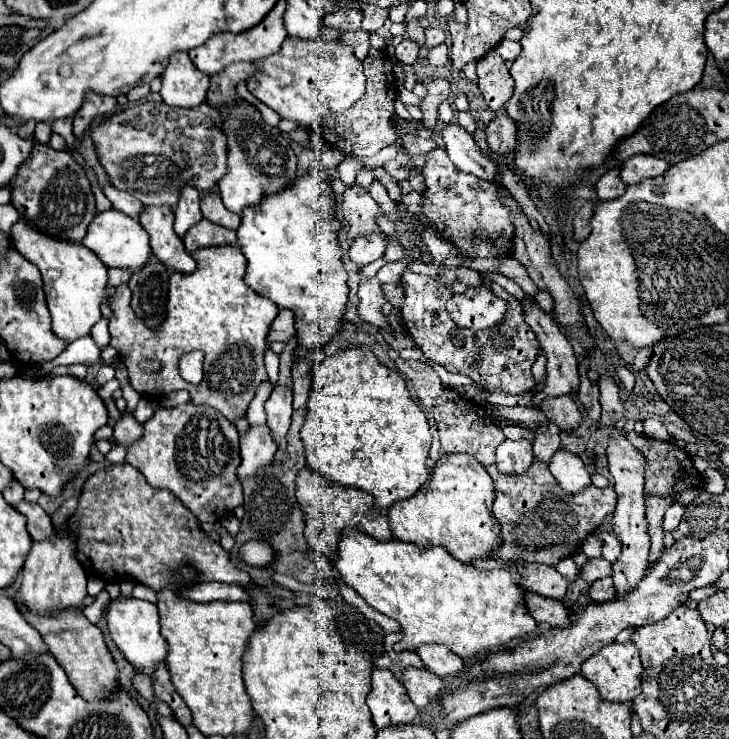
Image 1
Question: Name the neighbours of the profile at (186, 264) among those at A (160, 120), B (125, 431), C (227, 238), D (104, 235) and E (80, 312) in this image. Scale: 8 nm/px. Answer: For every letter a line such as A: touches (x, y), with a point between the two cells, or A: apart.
A: touches (161, 206)
B: apart
C: touches (185, 247)
D: touches (148, 236)
E: apart

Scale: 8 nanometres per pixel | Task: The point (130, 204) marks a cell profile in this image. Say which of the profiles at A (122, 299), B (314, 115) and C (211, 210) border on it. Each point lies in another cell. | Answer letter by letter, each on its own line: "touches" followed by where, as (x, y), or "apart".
A: apart
B: apart
C: apart

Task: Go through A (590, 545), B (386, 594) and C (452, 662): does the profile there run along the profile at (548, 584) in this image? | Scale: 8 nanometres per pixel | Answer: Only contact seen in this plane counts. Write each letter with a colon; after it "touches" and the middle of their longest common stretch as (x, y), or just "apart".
A: apart
B: touches (520, 583)
C: apart

